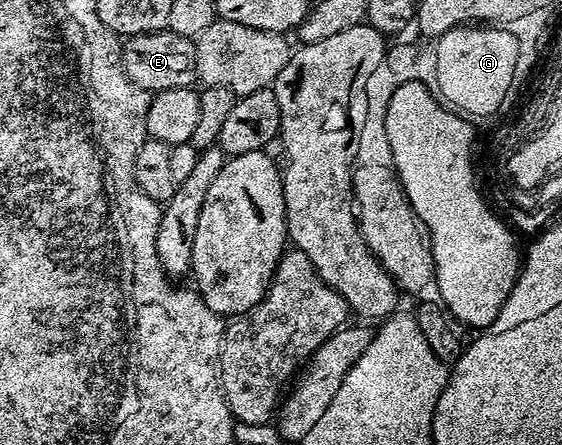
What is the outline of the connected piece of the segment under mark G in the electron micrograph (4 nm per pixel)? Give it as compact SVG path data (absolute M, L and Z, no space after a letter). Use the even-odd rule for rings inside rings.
M452 31L444 36L436 53L440 71L439 91L444 100L457 101L471 113L494 116L516 59L516 43L509 34L490 31Z

